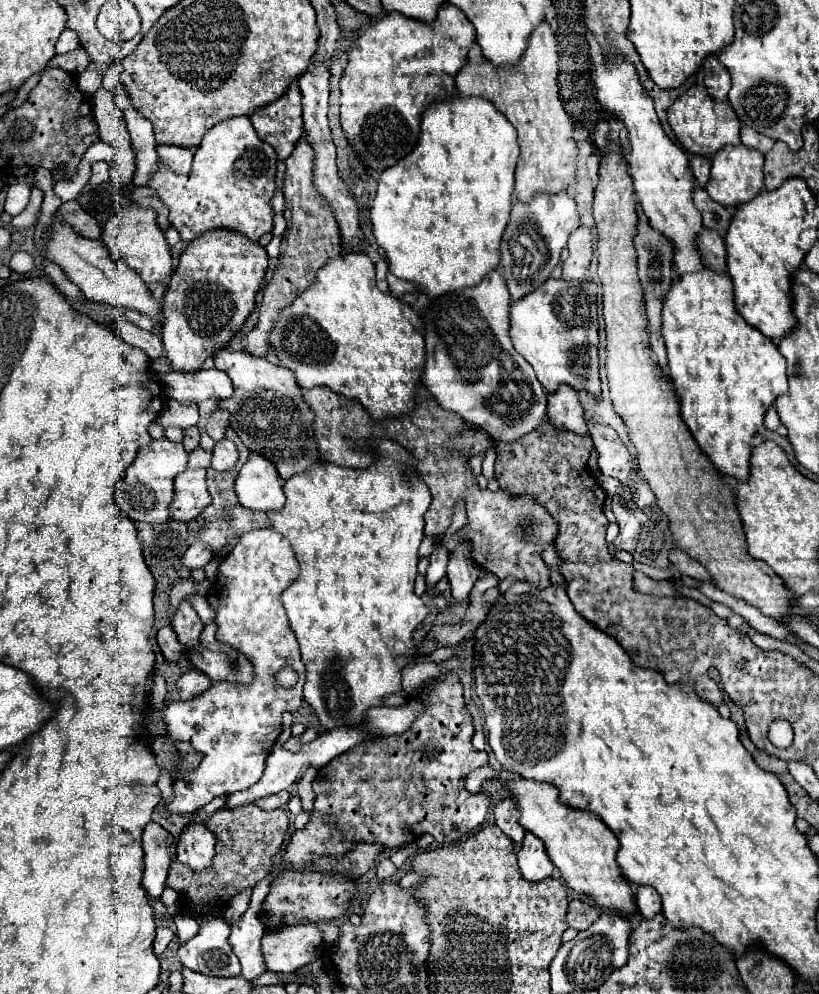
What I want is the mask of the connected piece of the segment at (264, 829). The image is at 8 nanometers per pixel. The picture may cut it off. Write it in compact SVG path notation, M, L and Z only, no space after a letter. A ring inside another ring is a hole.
M248 804L236 810L218 810L214 816L208 818L206 826L218 840L212 868L206 872L192 872L186 870L184 864L176 862L170 868L166 884L182 896L186 908L190 902L210 904L214 910L222 910L232 900L232 896L236 896L244 888L254 888L272 872L274 862L280 858L280 848L284 844L290 822L282 808L266 812L254 804Z

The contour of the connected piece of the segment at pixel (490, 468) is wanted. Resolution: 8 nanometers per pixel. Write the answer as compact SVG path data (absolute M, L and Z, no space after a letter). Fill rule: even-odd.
M490 448L490 452L484 456L484 462L482 462L482 474L486 480L494 478L494 458L496 458L496 452L494 448Z

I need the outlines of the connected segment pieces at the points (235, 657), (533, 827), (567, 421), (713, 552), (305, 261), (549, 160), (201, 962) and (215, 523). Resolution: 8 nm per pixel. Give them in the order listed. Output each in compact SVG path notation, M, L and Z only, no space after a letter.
M208 624L204 628L204 632L200 634L200 646L190 650L188 654L190 654L190 660L194 662L194 666L198 670L202 670L212 682L222 682L222 680L232 682L232 684L252 684L254 682L252 662L242 652L216 640L216 624Z
M520 778L516 782L508 782L506 790L518 806L520 826L544 842L548 856L552 858L554 866L562 872L564 882L572 890L580 894L590 894L604 908L622 910L624 914L634 912L632 890L616 864L618 840L614 832L594 812L578 810L560 802L558 788L548 782Z
M560 386L554 394L548 394L548 418L560 430L576 434L588 434L584 422L584 408L570 386Z
M608 142L608 156L602 158L598 174L600 182L594 194L592 214L598 230L598 276L602 282L602 316L606 322L606 372L610 398L616 412L622 416L630 442L638 454L638 470L650 484L658 506L670 520L676 548L698 560L710 572L714 586L750 602L760 608L764 616L784 620L794 594L782 580L778 580L768 564L746 552L742 522L734 506L732 480L720 478L716 466L698 448L680 418L680 404L670 382L666 382L666 376L652 360L646 334L648 320L644 312L644 296L632 244L638 222L636 200L628 166L614 142Z
M300 138L296 144L296 150L286 160L286 178L284 178L284 198L286 198L286 210L284 218L288 222L284 240L280 244L280 256L278 256L278 268L264 288L264 298L260 304L260 320L256 328L246 336L244 350L256 356L266 356L268 352L268 332L272 330L272 322L276 320L278 312L284 310L300 292L304 292L310 282L314 280L314 272L326 264L328 258L336 258L342 254L340 250L340 230L334 220L334 214L330 206L320 198L312 184L312 158L314 152L306 138Z
M548 20L540 22L528 38L528 48L514 66L496 68L492 62L480 64L466 62L456 76L456 88L462 96L488 98L518 130L520 158L516 166L518 200L530 200L536 192L558 192L570 188L574 182L574 162L578 154L576 140L572 138L574 122L566 114L558 94L558 66L560 54L556 50L556 36Z
M208 920L200 924L200 932L180 944L178 960L192 972L206 976L238 976L240 962L228 944L230 926L224 920Z
M232 428L226 430L226 438L236 444L238 454L240 454L238 456L240 462L238 462L238 466L234 466L232 470L226 470L226 472L218 472L218 470L208 468L208 492L212 494L212 504L206 506L206 510L202 512L202 518L204 518L206 524L196 532L196 538L200 542L206 542L214 554L218 554L226 546L230 546L230 542L240 538L242 534L258 530L258 528L266 528L266 524L268 524L268 518L266 518L264 512L254 512L254 510L248 510L248 508L240 506L240 502L238 502L238 498L234 494L234 476L236 476L236 472L240 471L240 466L248 460L248 448L240 442L238 434Z

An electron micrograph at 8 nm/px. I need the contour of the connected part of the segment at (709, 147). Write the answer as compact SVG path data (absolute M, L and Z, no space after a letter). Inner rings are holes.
M692 86L680 98L676 98L674 104L668 108L668 122L678 142L692 154L712 156L728 144L740 144L740 122L734 114L734 108L726 100L718 102L710 98L704 86Z

